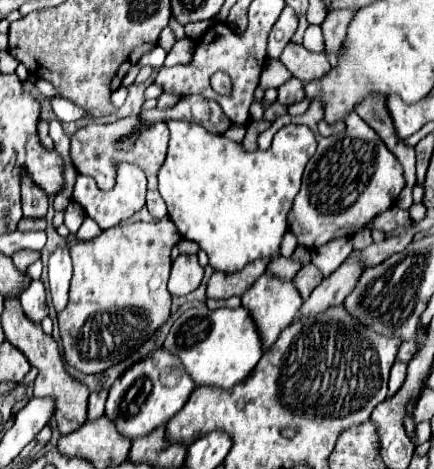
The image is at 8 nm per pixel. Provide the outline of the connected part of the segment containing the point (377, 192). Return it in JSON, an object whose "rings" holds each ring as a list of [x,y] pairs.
{"rings":[[[313,100],[309,110],[303,116],[281,116],[271,128],[259,134],[259,150],[267,150],[273,140],[273,132],[287,124],[305,124],[317,136],[317,152],[309,160],[303,184],[299,194],[293,200],[293,208],[287,216],[289,230],[297,236],[297,242],[305,248],[319,248],[329,240],[353,236],[365,224],[369,224],[377,214],[391,208],[403,190],[403,168],[399,160],[387,150],[383,140],[375,134],[371,126],[367,126],[355,112],[349,112],[345,118],[345,130],[341,134],[333,134],[323,138],[317,132],[317,122],[323,118],[323,102]]]}

